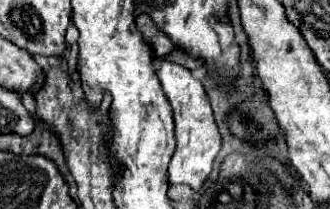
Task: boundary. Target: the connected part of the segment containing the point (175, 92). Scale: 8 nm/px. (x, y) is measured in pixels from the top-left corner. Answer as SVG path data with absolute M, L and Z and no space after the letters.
M164 60L158 70L158 78L162 82L168 102L172 104L174 122L176 122L176 128L174 128L176 152L168 166L168 180L170 180L170 184L188 184L190 188L194 188L198 192L202 188L202 182L208 178L208 174L212 170L214 156L220 150L220 132L216 128L214 116L212 116L210 100L204 92L202 82L198 78L194 78L192 72L184 66Z

